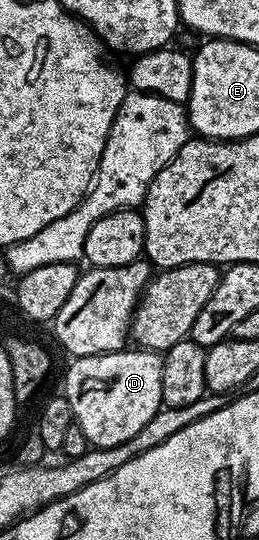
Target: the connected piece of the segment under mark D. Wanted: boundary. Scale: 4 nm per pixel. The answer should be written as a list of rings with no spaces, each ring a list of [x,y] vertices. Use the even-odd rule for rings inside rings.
[[[123,348],[110,354],[93,354],[83,358],[74,358],[66,370],[66,390],[64,397],[70,405],[70,417],[73,425],[84,432],[87,443],[91,447],[115,446],[124,444],[124,440],[132,440],[156,412],[163,409],[162,400],[162,360],[163,355],[153,350],[141,348]]]

